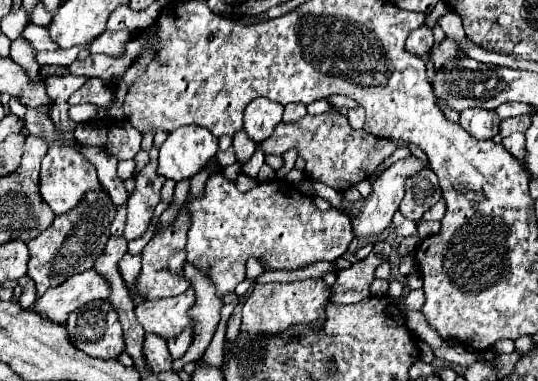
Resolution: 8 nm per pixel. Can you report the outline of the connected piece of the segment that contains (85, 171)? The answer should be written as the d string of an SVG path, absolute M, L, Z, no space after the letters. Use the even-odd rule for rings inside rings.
M53 145L43 163L41 163L41 197L49 203L49 207L57 213L57 215L65 215L67 211L71 211L71 207L77 207L83 201L83 195L87 195L87 191L97 191L101 189L101 183L95 175L95 167L83 159L83 155L71 145L71 147L57 147Z

